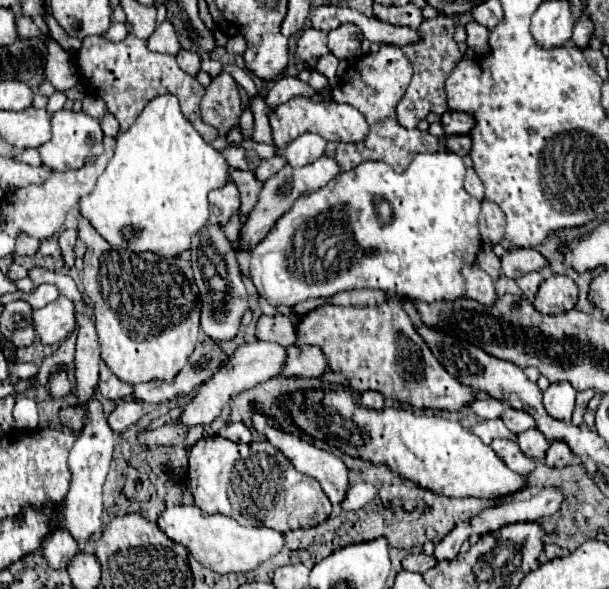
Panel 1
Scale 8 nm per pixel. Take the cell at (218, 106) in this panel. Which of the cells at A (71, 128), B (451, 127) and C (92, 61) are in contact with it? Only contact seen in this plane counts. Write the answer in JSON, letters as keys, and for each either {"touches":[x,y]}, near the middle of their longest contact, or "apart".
{"A":"apart","B":"apart","C":{"touches":[202,119]}}

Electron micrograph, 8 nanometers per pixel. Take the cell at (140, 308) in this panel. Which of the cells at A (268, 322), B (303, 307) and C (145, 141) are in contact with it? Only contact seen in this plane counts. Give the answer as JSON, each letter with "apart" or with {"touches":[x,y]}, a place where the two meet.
{"A":"apart","B":"apart","C":{"touches":[120,246]}}

